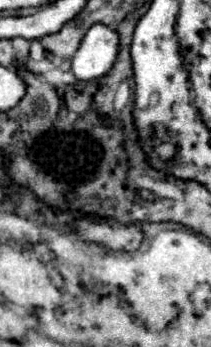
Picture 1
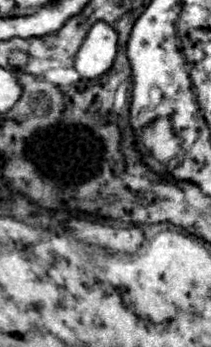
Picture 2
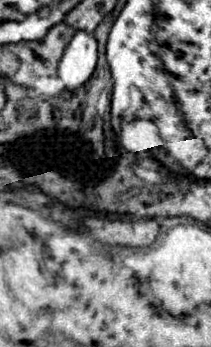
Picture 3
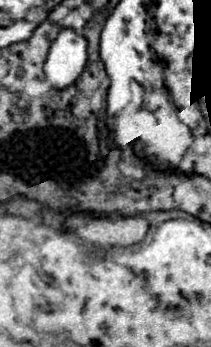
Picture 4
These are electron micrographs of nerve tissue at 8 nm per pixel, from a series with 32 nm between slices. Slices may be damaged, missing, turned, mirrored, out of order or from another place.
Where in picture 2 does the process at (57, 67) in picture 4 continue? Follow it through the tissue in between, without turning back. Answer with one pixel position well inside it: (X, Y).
(101, 45)

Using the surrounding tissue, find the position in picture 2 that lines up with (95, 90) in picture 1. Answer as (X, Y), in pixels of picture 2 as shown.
(98, 87)

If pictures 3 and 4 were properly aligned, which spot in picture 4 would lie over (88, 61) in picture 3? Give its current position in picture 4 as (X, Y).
(78, 57)

